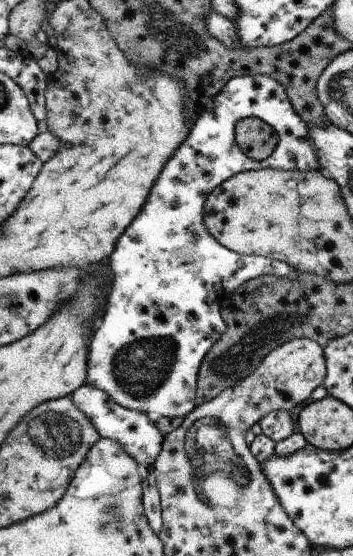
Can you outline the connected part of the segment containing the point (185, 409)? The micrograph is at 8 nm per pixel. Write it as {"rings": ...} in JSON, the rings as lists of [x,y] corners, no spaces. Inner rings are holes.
{"rings":[[[243,75],[239,77],[233,77],[227,81],[225,88],[221,90],[214,98],[206,102],[202,109],[201,116],[195,121],[195,124],[190,130],[190,136],[179,146],[178,150],[175,150],[174,156],[167,161],[167,164],[163,167],[162,174],[158,178],[157,184],[153,188],[153,192],[150,193],[149,200],[145,204],[145,208],[139,213],[139,218],[135,217],[135,220],[131,222],[126,232],[118,238],[117,248],[114,253],[107,259],[107,264],[112,270],[112,284],[107,296],[105,304],[105,314],[103,314],[101,320],[97,323],[97,328],[92,333],[91,340],[89,341],[89,369],[87,370],[86,384],[79,386],[74,393],[71,394],[71,398],[74,399],[75,406],[79,407],[79,410],[86,414],[92,423],[97,427],[99,434],[102,438],[108,438],[120,442],[123,448],[135,458],[135,462],[138,462],[140,468],[142,466],[154,466],[154,462],[157,460],[159,453],[162,452],[162,446],[166,440],[166,436],[161,434],[161,430],[157,428],[155,424],[156,420],[159,420],[161,416],[163,418],[177,418],[177,416],[186,417],[187,414],[193,412],[197,406],[195,404],[197,379],[199,374],[199,368],[204,361],[205,354],[213,348],[223,336],[223,332],[227,330],[226,320],[223,320],[222,314],[222,301],[223,295],[220,285],[229,280],[229,276],[239,276],[239,280],[235,282],[241,282],[245,284],[247,280],[251,278],[257,278],[257,276],[265,274],[275,274],[275,276],[287,276],[287,278],[297,278],[297,272],[291,264],[285,264],[272,257],[266,257],[263,255],[242,255],[224,247],[222,243],[218,241],[206,228],[205,222],[205,206],[207,197],[222,185],[228,178],[235,176],[235,174],[244,173],[247,171],[256,171],[259,169],[281,169],[286,171],[319,171],[319,156],[315,154],[315,146],[313,146],[313,140],[311,140],[311,132],[309,132],[308,124],[295,112],[290,98],[287,96],[283,86],[279,84],[274,78],[270,76],[257,75]],[[255,116],[255,118],[261,118],[272,125],[279,135],[279,141],[273,153],[269,158],[256,160],[252,159],[250,155],[247,155],[242,149],[239,148],[235,141],[235,124],[239,120],[243,120],[245,117]]]}

